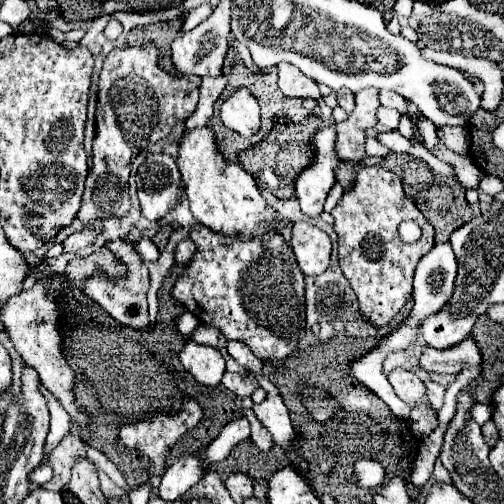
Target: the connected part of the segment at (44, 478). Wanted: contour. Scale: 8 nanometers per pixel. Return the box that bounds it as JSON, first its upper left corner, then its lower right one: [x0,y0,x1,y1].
[28,464,52,484]

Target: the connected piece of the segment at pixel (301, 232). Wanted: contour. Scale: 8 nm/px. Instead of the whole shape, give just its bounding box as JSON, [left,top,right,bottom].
[292,222,330,274]

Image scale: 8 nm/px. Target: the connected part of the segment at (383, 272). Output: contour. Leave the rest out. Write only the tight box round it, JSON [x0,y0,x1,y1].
[332,166,434,326]

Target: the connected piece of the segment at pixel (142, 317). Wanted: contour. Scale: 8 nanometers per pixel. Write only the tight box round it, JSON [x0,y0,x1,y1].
[84,240,150,328]

